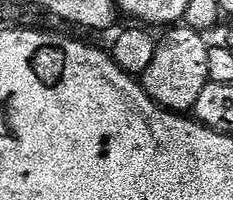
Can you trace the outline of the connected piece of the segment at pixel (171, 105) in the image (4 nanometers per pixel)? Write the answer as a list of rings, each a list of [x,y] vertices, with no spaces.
[[[184,25],[174,26],[164,36],[160,36],[155,57],[151,65],[139,76],[141,88],[168,111],[178,113],[192,112],[195,101],[199,101],[199,93],[203,93],[203,85],[209,82],[207,69],[207,53],[211,46],[210,40],[202,32]]]

